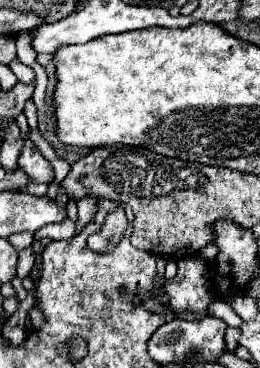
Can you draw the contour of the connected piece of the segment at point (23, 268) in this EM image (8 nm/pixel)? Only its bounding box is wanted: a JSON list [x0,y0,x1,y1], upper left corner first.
[17,247,35,279]

